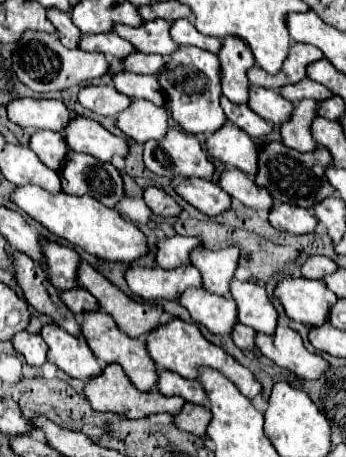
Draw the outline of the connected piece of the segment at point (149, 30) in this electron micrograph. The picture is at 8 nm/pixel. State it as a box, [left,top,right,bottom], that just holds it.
[116,19,178,55]

